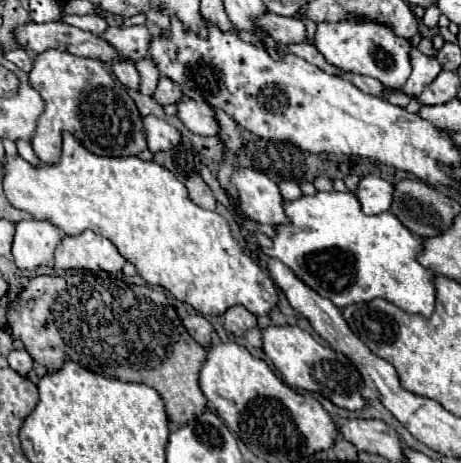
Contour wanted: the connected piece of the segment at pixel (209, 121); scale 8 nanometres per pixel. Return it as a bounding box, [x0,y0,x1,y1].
[177,100,221,136]

